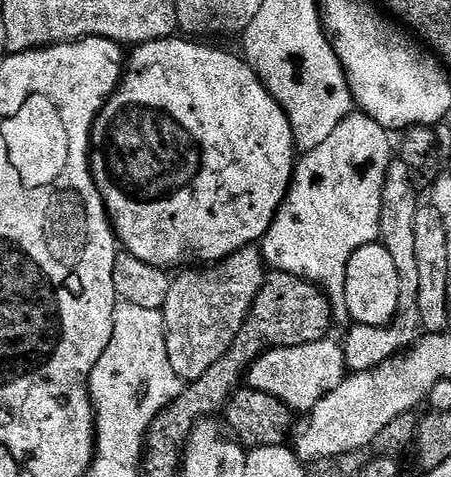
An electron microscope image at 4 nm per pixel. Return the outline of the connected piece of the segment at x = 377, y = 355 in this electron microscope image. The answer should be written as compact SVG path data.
M399 159L389 162L381 192L379 242L387 249L399 273L399 303L397 315L389 325L363 326L350 324L349 334L343 340L345 368L353 373L366 372L406 354L423 336L419 319L419 263L415 260L415 215L419 208L418 190L413 188L409 172Z

